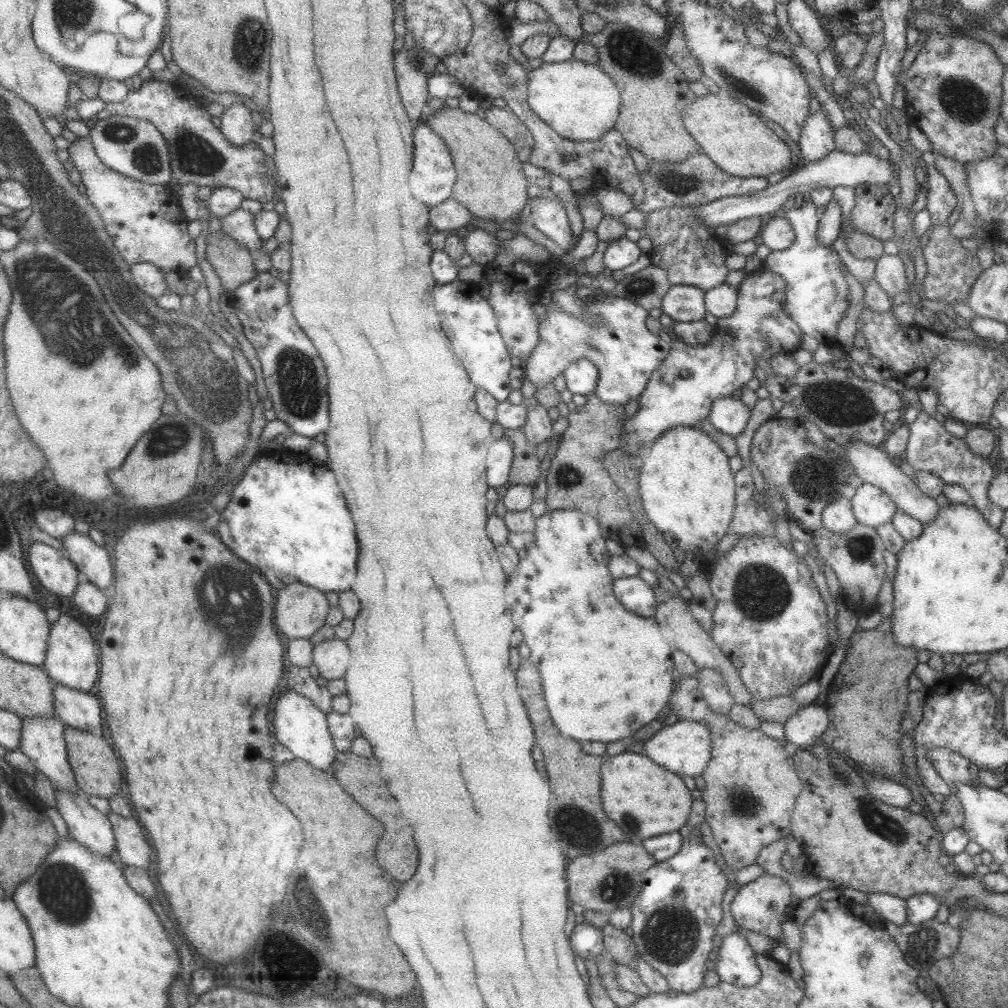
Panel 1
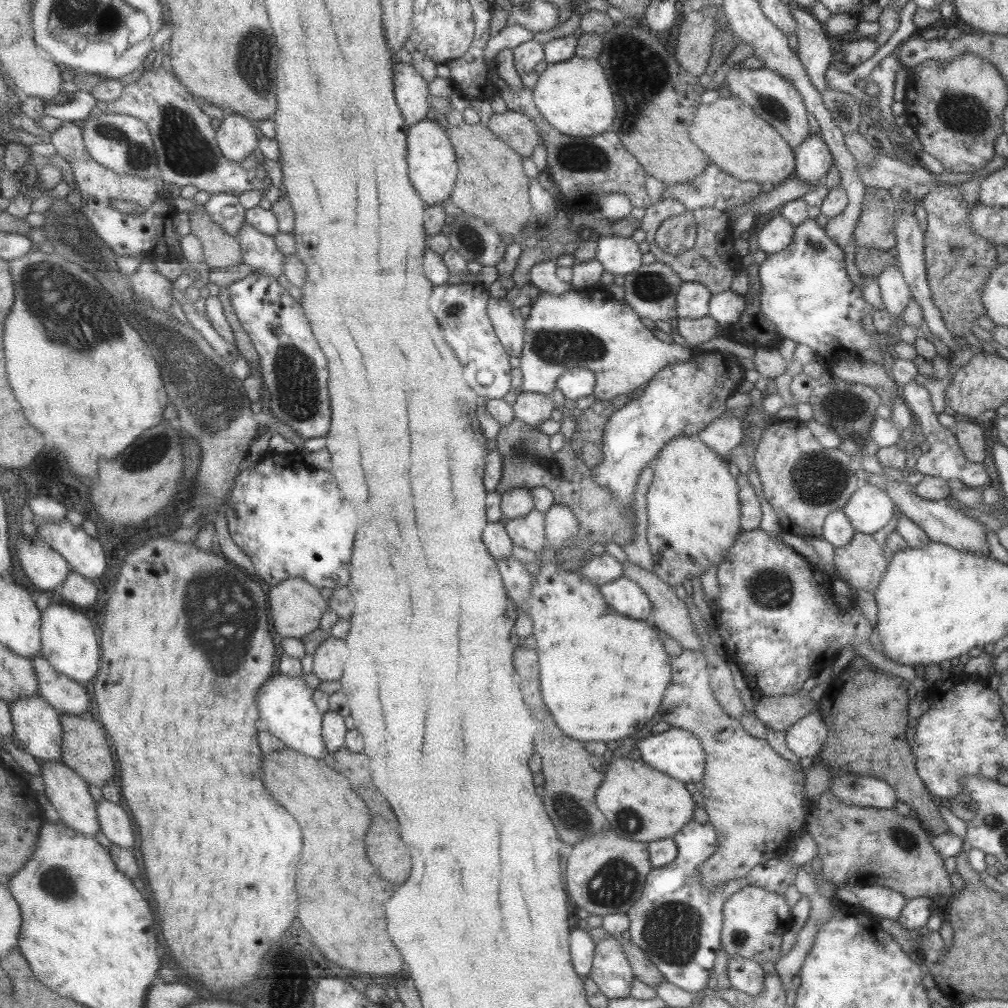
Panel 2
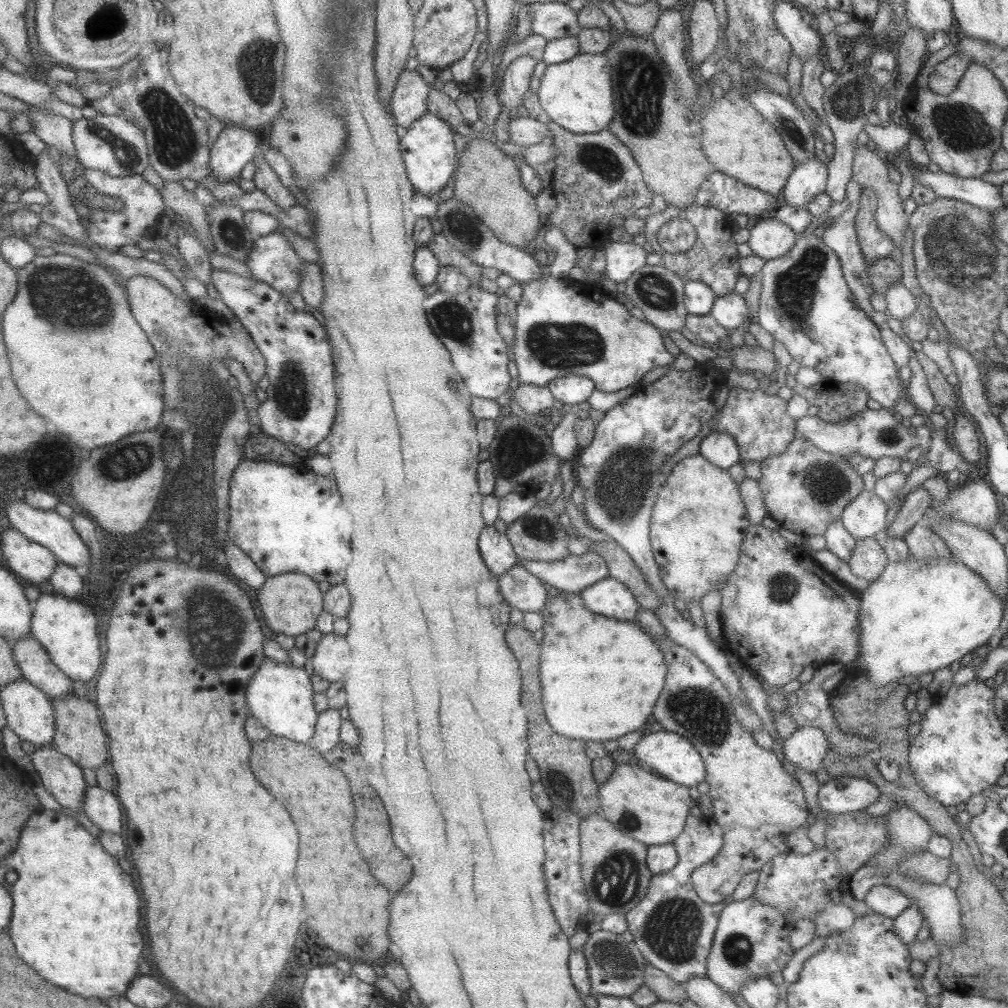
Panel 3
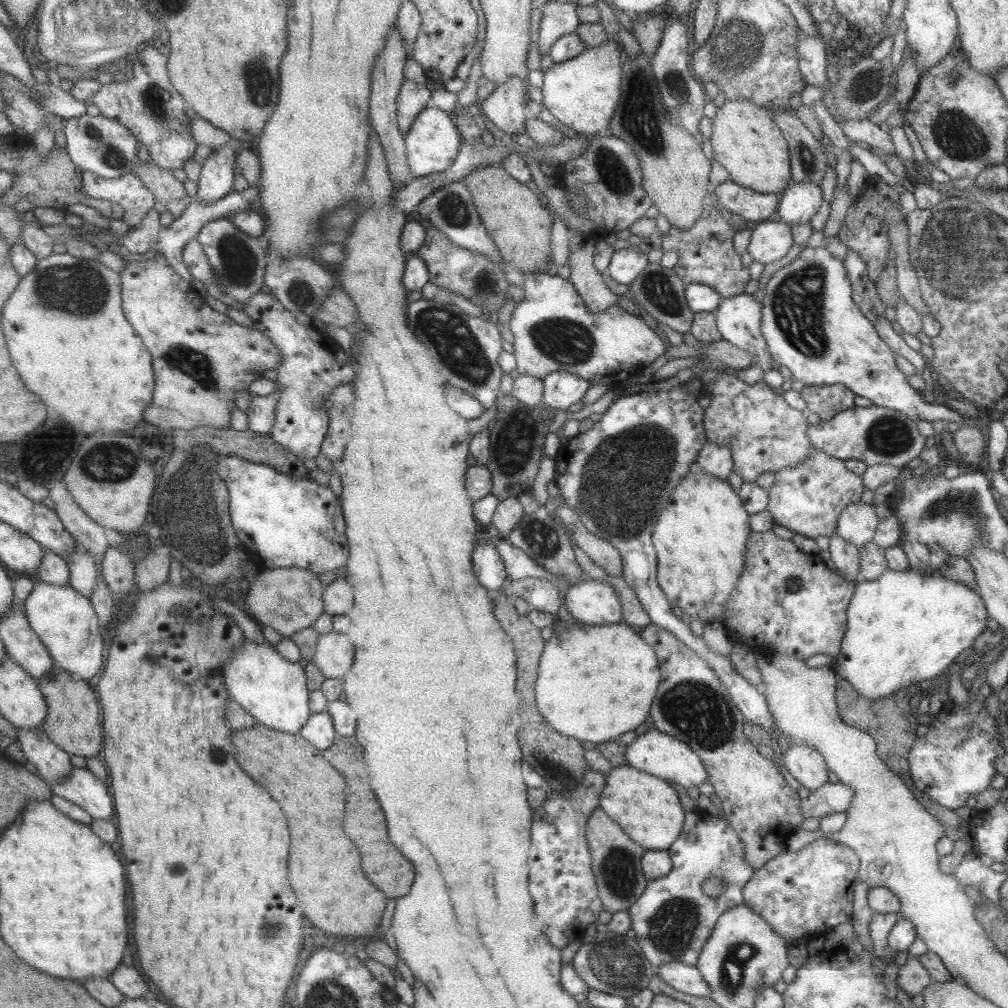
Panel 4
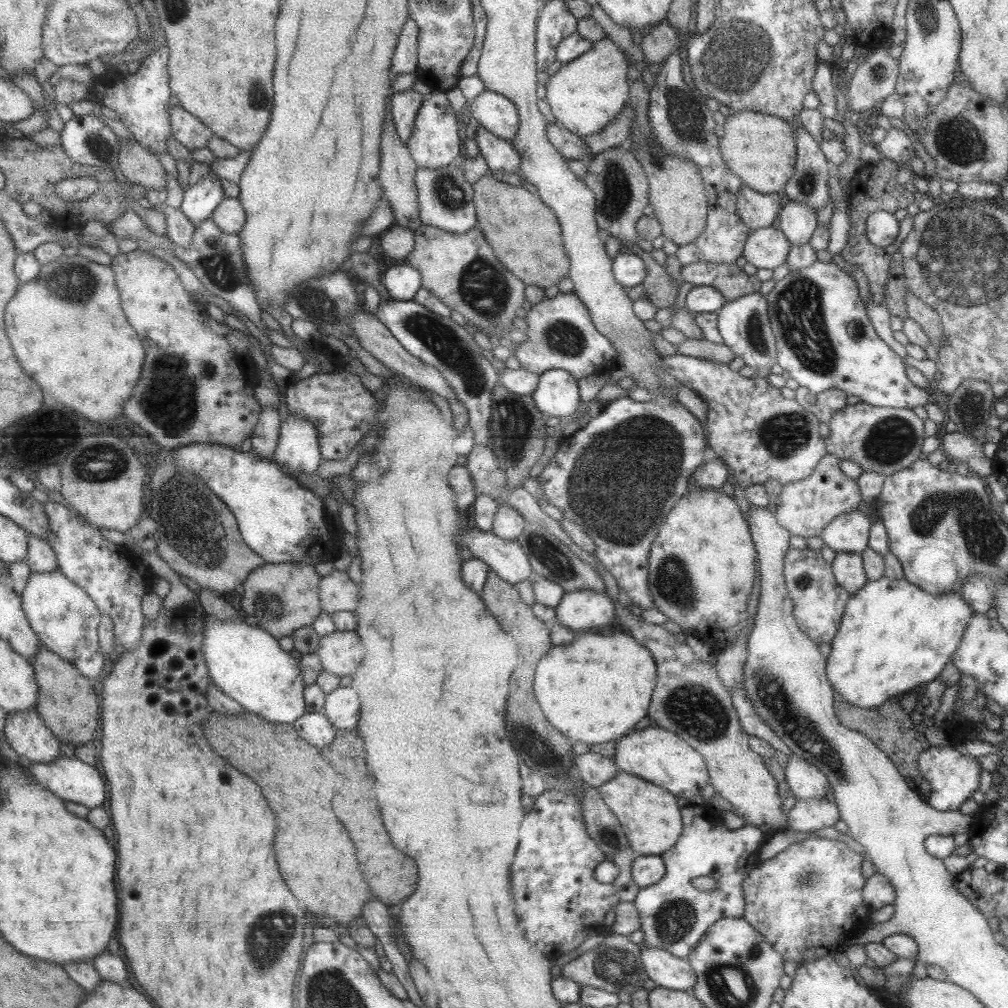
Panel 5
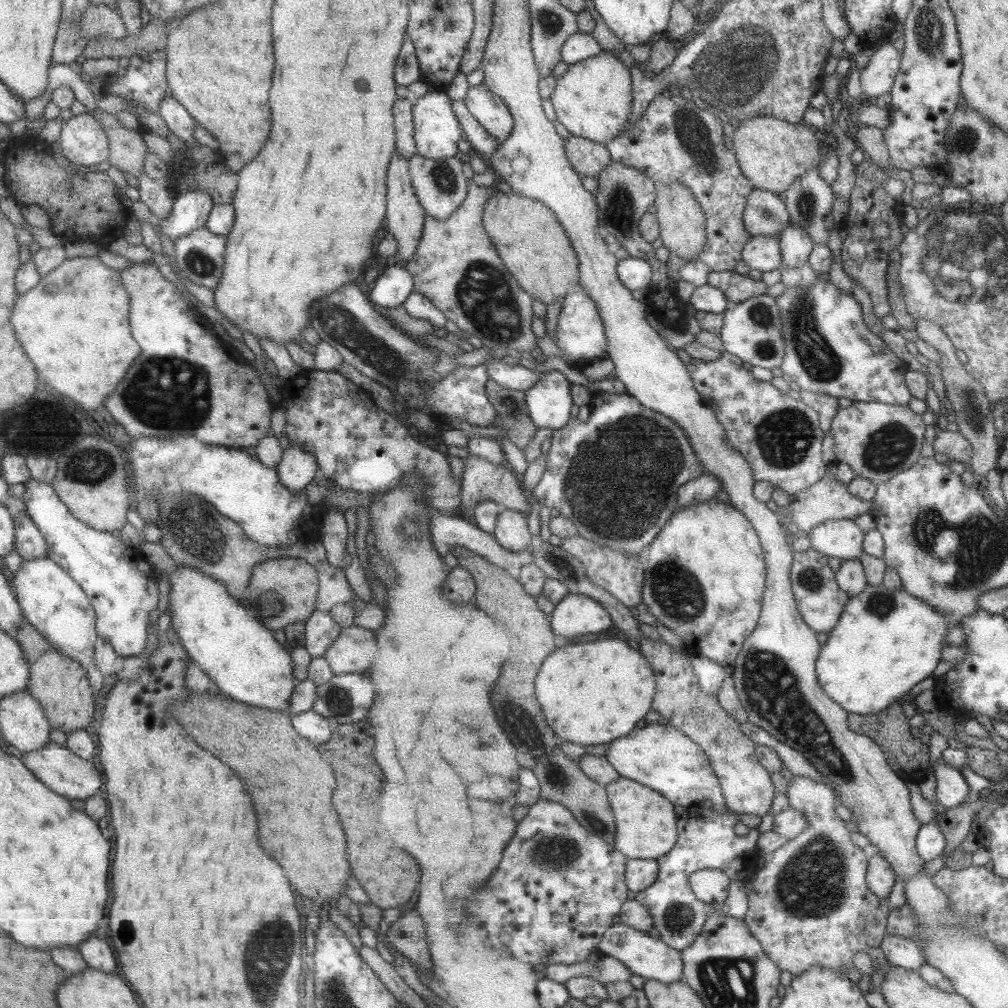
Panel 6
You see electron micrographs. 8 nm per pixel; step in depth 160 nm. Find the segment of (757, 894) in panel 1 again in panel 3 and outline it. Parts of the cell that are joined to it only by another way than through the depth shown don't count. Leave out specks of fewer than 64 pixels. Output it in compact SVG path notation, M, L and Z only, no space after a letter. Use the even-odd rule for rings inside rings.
M749 897L745 900L727 902L719 913L718 923L705 959L706 977L731 998L740 993L740 988L746 980L760 976L769 979L769 972L781 971L791 958L793 950L788 939L790 928L791 922L786 921L782 912L768 904L761 904L759 900Z

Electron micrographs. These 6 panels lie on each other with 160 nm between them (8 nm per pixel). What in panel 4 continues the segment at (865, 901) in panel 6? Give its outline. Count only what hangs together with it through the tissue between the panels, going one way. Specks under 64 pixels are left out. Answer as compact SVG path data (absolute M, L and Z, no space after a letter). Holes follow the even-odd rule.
M791 745L782 754L787 772L808 791L813 791L828 782L827 765L813 747ZM819 837L797 852L783 850L761 868L753 871L742 888L743 904L758 914L776 933L790 944L806 942L812 936L825 936L837 924L850 921L853 883L858 878L857 856L838 842Z

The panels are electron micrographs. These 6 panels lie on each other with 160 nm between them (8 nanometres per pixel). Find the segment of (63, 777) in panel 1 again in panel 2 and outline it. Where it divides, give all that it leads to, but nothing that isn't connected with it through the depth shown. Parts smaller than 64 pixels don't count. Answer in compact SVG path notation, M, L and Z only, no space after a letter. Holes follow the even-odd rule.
M39 694L8 702L13 724L13 735L21 742L21 748L39 762L61 762L62 731L58 713Z

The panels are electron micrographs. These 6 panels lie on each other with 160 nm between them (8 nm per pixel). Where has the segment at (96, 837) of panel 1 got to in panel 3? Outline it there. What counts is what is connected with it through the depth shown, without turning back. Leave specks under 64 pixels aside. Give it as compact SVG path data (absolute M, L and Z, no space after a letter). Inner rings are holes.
M51 746L35 747L30 758L45 791L63 808L82 812L80 808L87 785L83 780L81 768Z

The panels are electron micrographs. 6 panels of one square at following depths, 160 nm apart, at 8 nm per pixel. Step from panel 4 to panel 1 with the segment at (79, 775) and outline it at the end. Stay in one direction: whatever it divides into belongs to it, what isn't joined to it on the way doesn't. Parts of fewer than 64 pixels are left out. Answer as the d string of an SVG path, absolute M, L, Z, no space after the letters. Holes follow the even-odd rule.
M113 811L107 812L106 817L111 823L115 851L122 864L146 870L151 855L154 853L151 853L153 848L149 846L143 836L141 825L132 816L119 816Z

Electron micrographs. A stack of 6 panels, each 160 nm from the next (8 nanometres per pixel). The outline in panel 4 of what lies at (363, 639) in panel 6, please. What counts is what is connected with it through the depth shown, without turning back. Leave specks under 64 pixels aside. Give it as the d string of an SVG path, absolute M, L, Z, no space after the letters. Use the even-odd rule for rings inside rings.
M332 630L318 635L316 649L311 660L325 678L338 678L351 668L354 646L348 636Z

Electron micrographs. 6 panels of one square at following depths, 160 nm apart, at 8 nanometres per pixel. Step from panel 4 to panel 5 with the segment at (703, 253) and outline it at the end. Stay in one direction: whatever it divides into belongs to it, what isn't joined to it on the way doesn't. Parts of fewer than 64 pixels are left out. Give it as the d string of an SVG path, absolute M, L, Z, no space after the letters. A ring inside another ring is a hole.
M698 261L681 267L681 280L694 287L715 288L725 301L733 301L741 296L758 292L761 282L755 276L747 276L736 264L712 264Z

